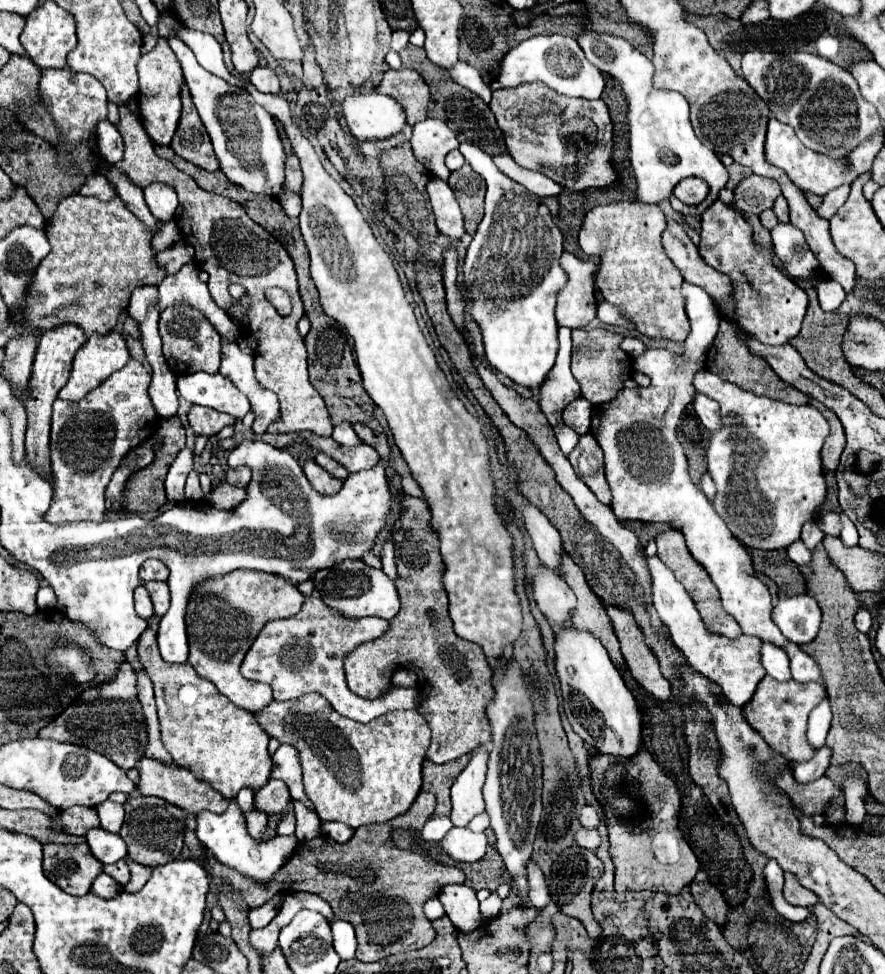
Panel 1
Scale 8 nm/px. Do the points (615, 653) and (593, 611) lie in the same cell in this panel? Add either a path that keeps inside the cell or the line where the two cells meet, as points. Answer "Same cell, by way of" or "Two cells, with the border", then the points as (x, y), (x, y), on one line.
Same cell, by way of (605, 632)

